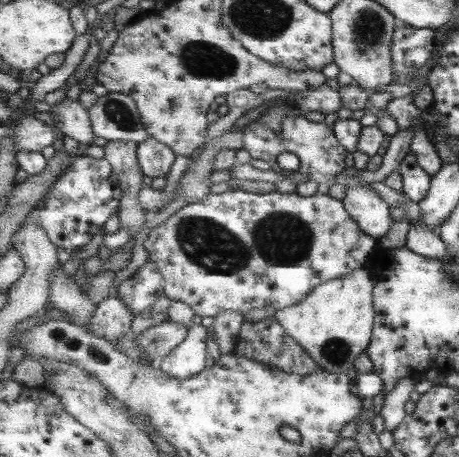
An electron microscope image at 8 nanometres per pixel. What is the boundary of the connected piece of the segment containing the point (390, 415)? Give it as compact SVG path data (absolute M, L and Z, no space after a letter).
M407 377L399 380L396 387L385 396L382 411L379 417L383 418L385 429L394 432L399 428L407 415L407 400L411 398L411 392L415 390L419 377Z

